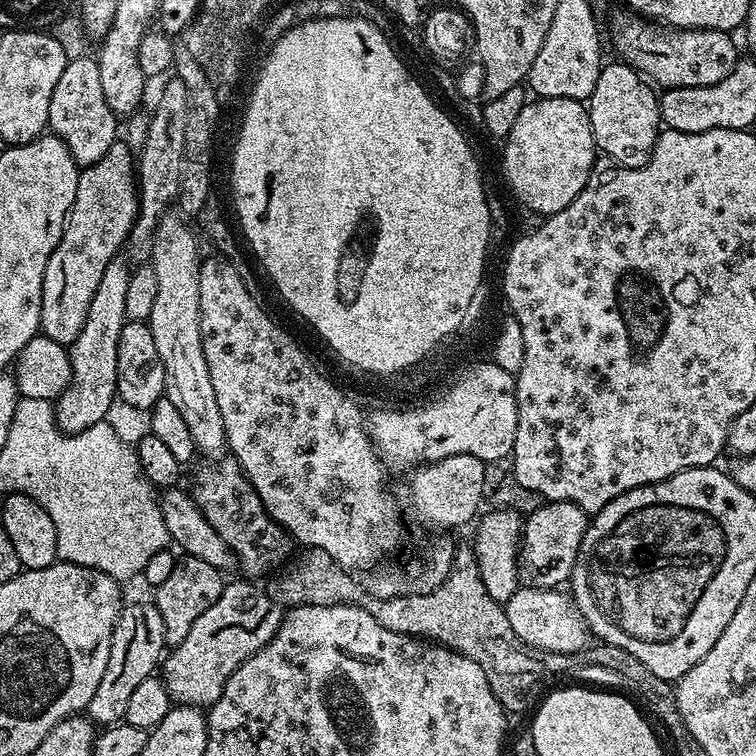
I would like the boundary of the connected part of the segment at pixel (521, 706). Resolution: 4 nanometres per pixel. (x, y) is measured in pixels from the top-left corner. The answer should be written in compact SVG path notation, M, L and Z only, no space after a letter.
M464 542L461 548L453 551L447 578L429 592L382 598L372 595L363 583L356 584L356 579L348 569L338 566L338 562L334 562L334 558L330 558L330 554L324 550L304 548L271 573L263 581L262 587L273 602L288 608L356 604L368 611L379 624L386 626L386 630L394 630L394 634L415 636L460 652L482 666L482 674L486 674L486 682L490 682L494 698L498 698L508 714L524 712L528 707L531 709L538 698L535 695L540 690L539 684L547 678L548 672L564 668L570 662L568 654L529 648L514 634L504 613L504 605L494 602L486 586L482 586L471 543Z

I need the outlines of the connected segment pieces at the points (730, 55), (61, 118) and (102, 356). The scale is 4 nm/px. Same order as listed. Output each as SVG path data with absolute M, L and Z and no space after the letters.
M631 10L623 11L612 16L612 44L620 55L617 57L653 85L661 89L714 86L714 82L722 82L734 70L738 53L729 33L705 28L669 28Z
M91 55L69 60L58 86L54 86L54 95L50 98L48 128L51 135L59 136L76 159L77 164L87 166L98 162L106 150L118 140L118 118L106 106L106 97L102 95L102 81L98 75L98 66Z
M117 254L106 266L102 278L98 281L98 290L94 290L94 298L90 301L90 310L86 314L86 326L82 326L82 334L74 338L68 348L68 357L72 367L72 385L54 402L56 424L62 432L81 432L95 424L105 423L112 403L117 403L116 383L118 382L118 338L122 334L122 326L126 322L126 286L130 282L132 268L123 255Z

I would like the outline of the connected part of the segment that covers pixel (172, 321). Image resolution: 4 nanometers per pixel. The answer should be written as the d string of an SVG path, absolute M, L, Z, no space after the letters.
M163 215L154 230L150 263L154 275L158 277L158 295L146 323L150 326L150 334L154 334L158 358L162 358L164 396L174 402L175 408L182 414L186 427L194 437L197 453L205 452L205 457L216 458L225 451L226 430L218 410L218 397L214 395L214 386L210 382L210 369L206 367L206 354L202 354L198 306L198 274L202 253L196 245L195 234L183 224L185 221L179 215L176 216Z

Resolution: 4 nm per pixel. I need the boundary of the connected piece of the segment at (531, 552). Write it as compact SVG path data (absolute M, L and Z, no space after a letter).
M550 500L544 502L540 508L527 513L523 517L524 529L520 532L520 554L516 558L516 565L520 568L520 579L529 588L559 589L567 585L572 578L572 571L578 558L578 550L582 546L582 538L588 529L589 513L584 512L576 504L565 500Z

